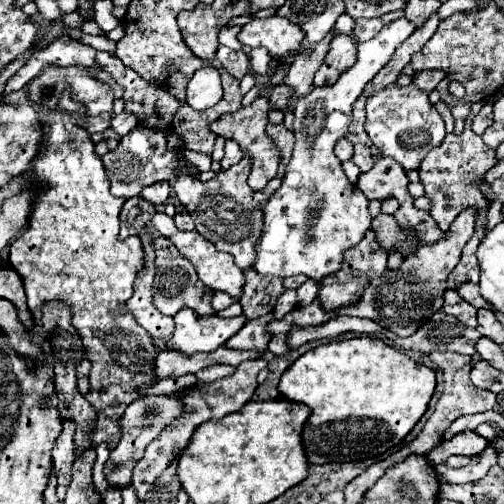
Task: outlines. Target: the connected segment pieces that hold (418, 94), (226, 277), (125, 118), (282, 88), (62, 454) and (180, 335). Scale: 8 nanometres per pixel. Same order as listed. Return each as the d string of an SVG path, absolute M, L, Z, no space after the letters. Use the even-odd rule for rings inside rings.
M412 83L408 87L400 85L388 85L386 89L380 89L372 93L366 101L366 133L370 135L372 143L380 149L384 157L392 157L398 161L406 171L418 169L422 159L442 143L446 131L440 113L430 105L428 95L414 87Z
M156 213L156 215L152 217L151 222L161 236L170 239L170 241L178 247L178 251L180 251L186 259L192 261L192 265L194 265L196 271L198 271L198 277L204 281L206 287L210 287L210 289L214 289L214 291L224 291L224 293L228 293L228 295L234 297L234 299L240 299L240 297L242 297L244 273L242 273L242 269L234 263L234 259L230 257L230 253L220 253L214 245L210 245L210 241L206 241L206 239L204 239L200 233L196 233L196 231L190 231L190 233L180 231L180 229L175 226L173 218L166 217L165 213Z
M122 111L120 115L114 115L110 129L114 129L114 131L122 137L122 135L130 133L136 125L138 125L138 123L136 123L136 117L134 117L134 115L128 115L128 113L124 113L124 111Z
M282 83L282 85L276 85L274 91L272 91L272 97L270 97L270 103L272 103L272 107L286 109L288 103L290 103L290 99L292 99L292 95L294 95L292 87L288 87L288 85L284 85L284 83Z
M62 421L62 433L52 449L52 465L58 477L58 497L64 499L66 487L70 485L72 463L74 463L74 421Z
M184 307L174 315L174 337L168 345L158 345L160 349L182 351L186 355L200 351L214 351L222 347L232 335L236 335L248 319L244 315L222 319L218 315L198 315Z

